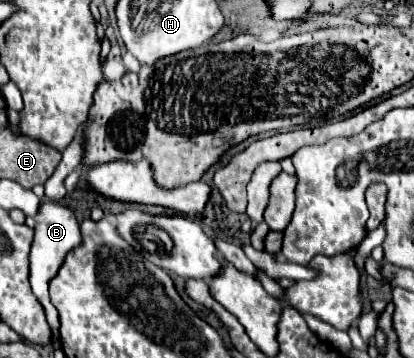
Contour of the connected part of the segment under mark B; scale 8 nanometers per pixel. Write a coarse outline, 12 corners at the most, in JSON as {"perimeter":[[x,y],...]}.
{"perimeter":[[40,203],[30,251],[30,285],[56,335],[48,283],[80,245],[74,211]]}

